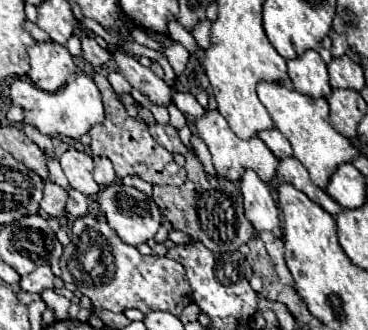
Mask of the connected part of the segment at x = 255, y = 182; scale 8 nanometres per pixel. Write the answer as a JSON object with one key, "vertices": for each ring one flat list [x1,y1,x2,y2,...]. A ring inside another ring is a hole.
{"vertices":[[245,171,241,179,241,195,245,205,245,217,253,225,255,233,269,231,275,235,275,239,281,239,281,221,279,221,279,209,269,193,269,185,263,183,255,171]]}

